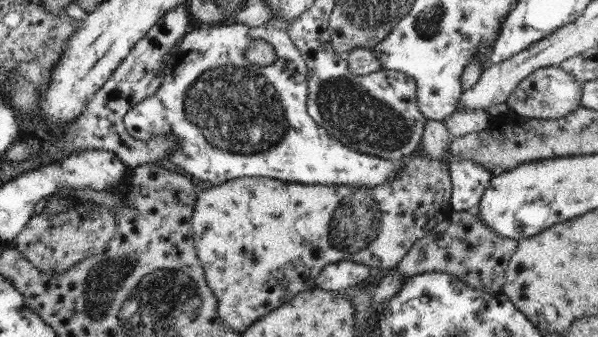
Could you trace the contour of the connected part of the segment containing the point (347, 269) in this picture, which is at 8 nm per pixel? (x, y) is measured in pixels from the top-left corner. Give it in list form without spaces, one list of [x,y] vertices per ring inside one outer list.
[[[339,261],[326,264],[314,278],[317,288],[326,291],[338,291],[341,289],[358,286],[367,278],[368,266],[351,261]]]

